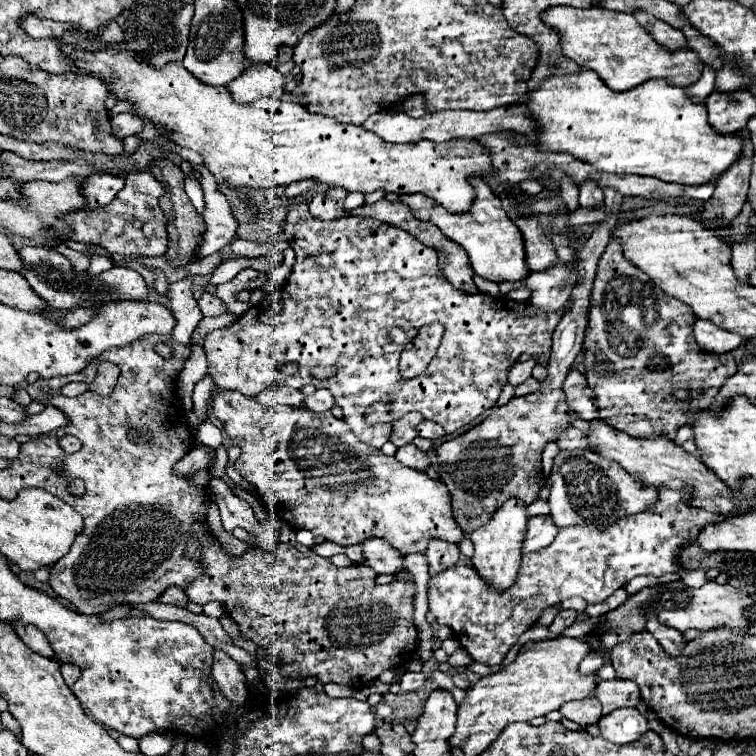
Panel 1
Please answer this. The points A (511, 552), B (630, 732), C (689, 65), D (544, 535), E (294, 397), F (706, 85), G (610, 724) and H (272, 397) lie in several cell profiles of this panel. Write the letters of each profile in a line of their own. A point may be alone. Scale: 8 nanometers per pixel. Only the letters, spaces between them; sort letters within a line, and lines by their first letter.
A
B G
C
D
E H
F

